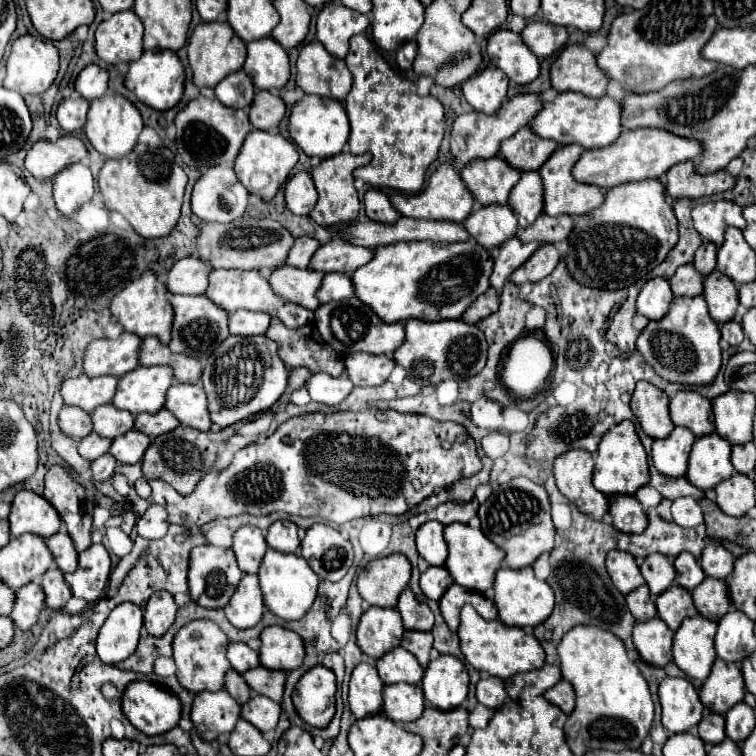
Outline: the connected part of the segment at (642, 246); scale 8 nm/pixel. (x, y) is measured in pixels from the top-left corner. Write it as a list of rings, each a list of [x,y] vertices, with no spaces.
[[[642,180],[610,188],[604,196],[604,202],[594,212],[574,218],[574,230],[570,232],[568,242],[570,250],[564,254],[564,262],[570,276],[578,280],[578,284],[602,290],[618,290],[632,286],[640,278],[646,278],[678,242],[678,222],[672,206],[668,206],[666,202],[664,184],[660,184],[658,180]]]

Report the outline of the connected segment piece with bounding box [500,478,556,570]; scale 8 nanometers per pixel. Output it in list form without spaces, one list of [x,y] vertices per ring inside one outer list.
[[[518,478],[518,488],[526,488],[526,492],[534,496],[534,520],[530,520],[518,536],[506,536],[506,540],[502,540],[500,548],[506,552],[506,564],[516,570],[532,566],[540,554],[552,552],[556,536],[546,488],[532,480],[530,484],[522,484],[522,478]]]

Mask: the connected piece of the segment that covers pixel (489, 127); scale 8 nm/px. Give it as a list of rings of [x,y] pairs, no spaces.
[[[516,94],[512,100],[506,100],[502,108],[498,108],[496,114],[480,114],[480,112],[468,112],[454,120],[452,132],[450,132],[450,154],[454,158],[454,168],[460,170],[462,166],[470,164],[476,158],[492,158],[496,156],[500,142],[514,136],[520,128],[528,126],[530,118],[536,116],[536,112],[542,108],[542,100],[538,94]]]

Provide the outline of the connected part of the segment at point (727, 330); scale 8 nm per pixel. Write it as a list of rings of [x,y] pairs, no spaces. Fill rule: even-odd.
[[[726,322],[722,324],[722,338],[730,344],[730,346],[738,346],[742,340],[744,340],[744,332],[742,332],[742,326],[738,322]]]

